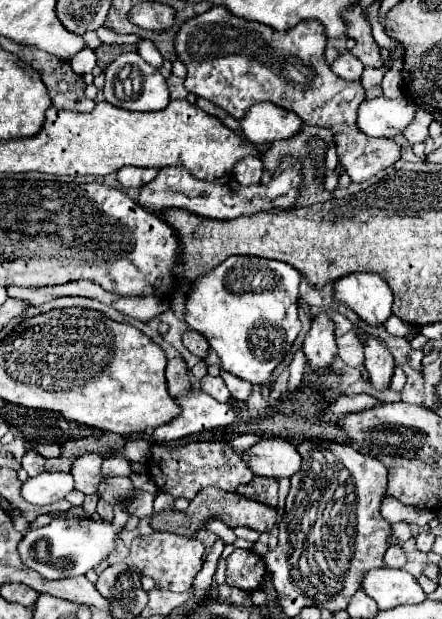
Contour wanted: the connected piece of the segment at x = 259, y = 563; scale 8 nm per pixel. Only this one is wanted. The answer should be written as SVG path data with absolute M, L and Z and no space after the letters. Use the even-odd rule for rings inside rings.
M234 549L226 565L228 565L228 571L226 571L228 585L244 591L256 591L266 573L266 565L262 557L246 549Z

